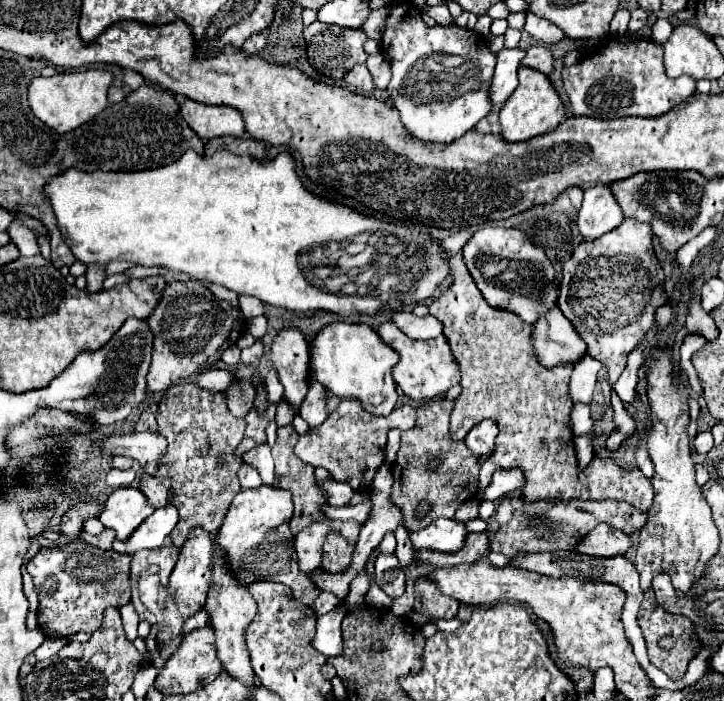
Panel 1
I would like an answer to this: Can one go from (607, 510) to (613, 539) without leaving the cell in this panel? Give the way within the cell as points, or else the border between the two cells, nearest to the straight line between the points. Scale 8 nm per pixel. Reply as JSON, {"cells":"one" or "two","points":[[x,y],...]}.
{"cells":"two","points":[[574,551],[574,547],[601,522],[606,522],[613,528],[630,535]]}

